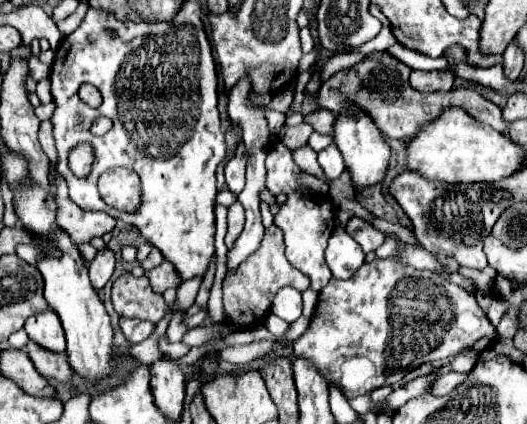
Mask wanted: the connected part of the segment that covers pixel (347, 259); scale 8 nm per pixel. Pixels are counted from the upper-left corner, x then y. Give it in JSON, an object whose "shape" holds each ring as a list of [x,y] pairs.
{"shape":[[[337,227],[329,239],[325,259],[327,259],[327,265],[333,273],[333,277],[349,279],[363,265],[365,255],[363,255],[359,243],[343,227]]]}

